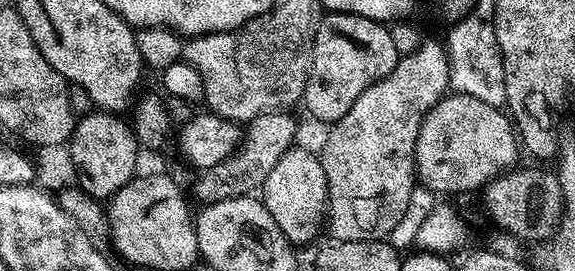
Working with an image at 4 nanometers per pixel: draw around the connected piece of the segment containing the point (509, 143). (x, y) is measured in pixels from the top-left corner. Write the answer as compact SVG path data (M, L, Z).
M446 94L435 107L425 115L421 124L415 154L417 178L422 185L436 194L442 192L473 192L484 189L498 177L505 176L514 167L519 152L517 129L510 117L500 107L487 105L467 94Z

